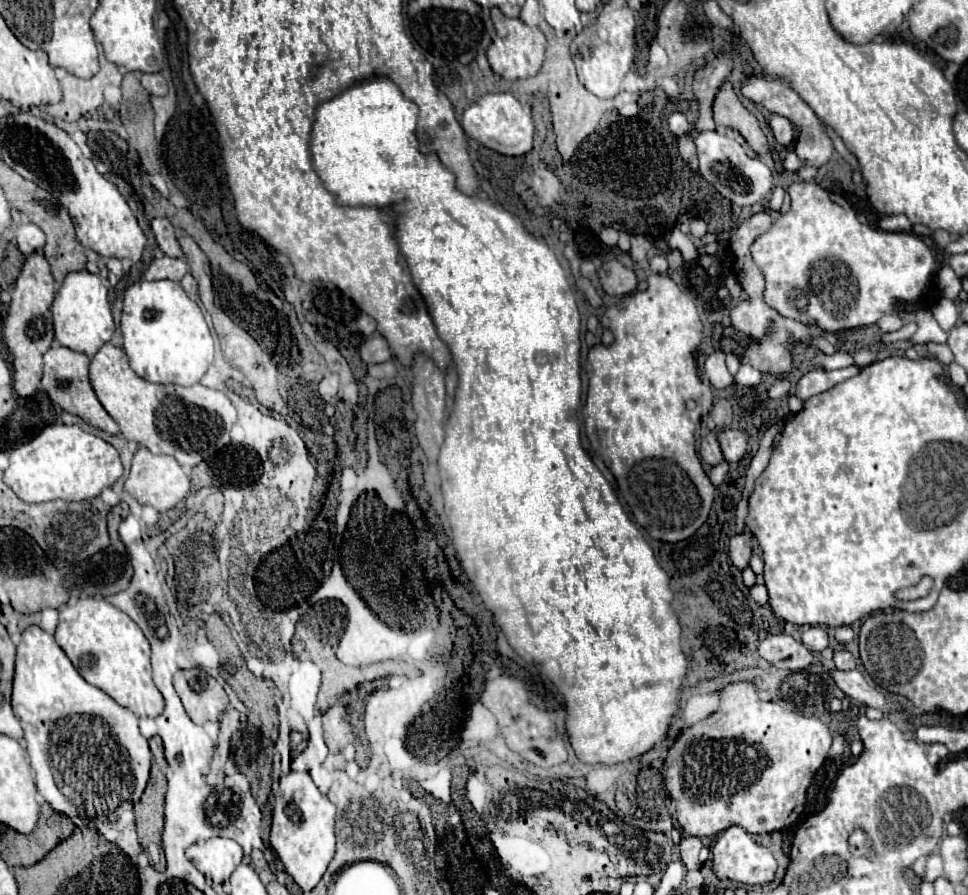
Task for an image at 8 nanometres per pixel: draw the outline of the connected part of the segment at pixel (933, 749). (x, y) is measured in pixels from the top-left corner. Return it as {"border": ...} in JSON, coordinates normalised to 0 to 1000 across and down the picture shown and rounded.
{"border":[[[960,831],[958,834],[958,847],[962,854],[968,854],[970,849],[974,849],[980,842],[980,838],[974,831]]]}

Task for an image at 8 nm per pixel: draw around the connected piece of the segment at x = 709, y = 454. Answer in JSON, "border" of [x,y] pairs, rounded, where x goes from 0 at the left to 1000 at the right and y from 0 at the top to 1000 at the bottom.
{"border":[[[732,483],[732,485],[724,492],[722,505],[724,505],[724,512],[726,512],[730,518],[735,518],[735,521],[741,521],[741,518],[747,514],[747,507],[745,507],[745,501],[743,501],[741,485],[739,485],[739,483]]]}

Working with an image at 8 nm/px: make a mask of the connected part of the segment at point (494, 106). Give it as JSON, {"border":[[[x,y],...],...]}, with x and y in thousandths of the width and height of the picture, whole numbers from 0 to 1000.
{"border":[[[501,105],[495,114],[485,118],[476,130],[480,150],[501,165],[507,165],[522,174],[540,174],[551,163],[551,134],[544,121],[528,105]]]}

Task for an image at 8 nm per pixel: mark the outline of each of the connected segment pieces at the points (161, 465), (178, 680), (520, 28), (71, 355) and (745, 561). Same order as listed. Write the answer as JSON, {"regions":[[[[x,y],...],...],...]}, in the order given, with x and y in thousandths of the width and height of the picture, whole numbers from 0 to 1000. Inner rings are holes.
{"regions":[[[[137,496],[139,501],[144,501],[139,505],[137,518],[135,518],[135,527],[129,536],[129,547],[144,561],[144,563],[154,563],[158,568],[162,568],[164,572],[173,572],[177,568],[181,568],[187,559],[191,559],[191,554],[195,552],[195,532],[189,527],[189,523],[183,518],[183,514],[179,509],[170,509],[170,507],[156,507],[152,501],[146,501],[144,496]]],[[[208,746],[183,749],[179,766],[191,789],[191,796],[201,809],[226,804],[237,787],[230,766]]],[[[515,9],[507,11],[507,22],[513,34],[513,42],[509,45],[509,49],[503,56],[503,67],[509,76],[509,80],[522,89],[536,89],[536,87],[553,85],[557,80],[557,76],[561,72],[561,63],[563,63],[565,45],[561,40],[561,36],[557,31],[544,29],[536,20],[524,20]]],[[[55,387],[46,396],[46,416],[44,416],[42,431],[51,440],[55,451],[63,454],[67,460],[86,467],[90,474],[94,474],[111,485],[123,485],[121,472],[104,454],[104,449],[100,447],[100,442],[92,429],[92,398],[88,398],[84,393],[75,393],[67,387]]],[[[761,597],[755,601],[753,608],[753,621],[757,632],[761,632],[763,637],[774,632],[774,623],[776,623],[776,601],[772,597]]]]}

